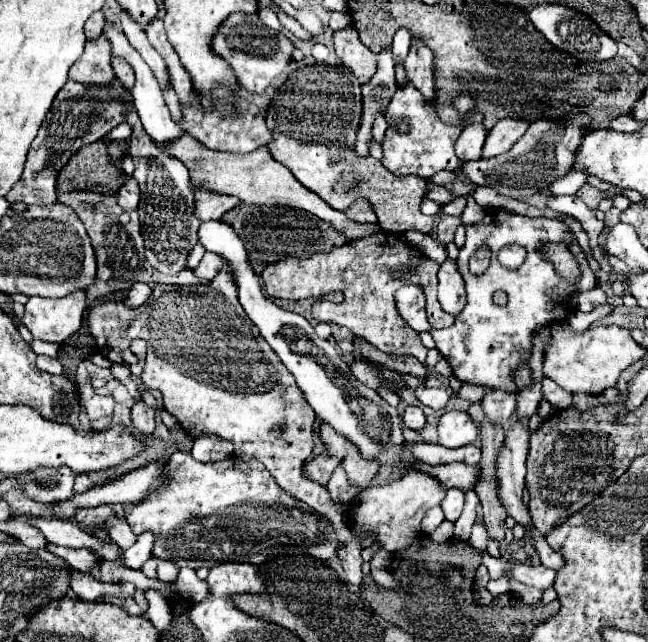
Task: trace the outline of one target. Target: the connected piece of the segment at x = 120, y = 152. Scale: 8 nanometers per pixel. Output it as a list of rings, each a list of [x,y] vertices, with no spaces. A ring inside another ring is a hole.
[[[114,140],[108,142],[108,156],[112,158],[112,162],[120,162],[126,154],[128,154],[128,146],[120,146],[120,144],[114,142]]]

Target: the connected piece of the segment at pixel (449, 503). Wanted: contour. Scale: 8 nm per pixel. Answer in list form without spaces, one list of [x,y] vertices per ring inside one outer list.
[[[456,488],[448,490],[442,504],[440,504],[440,508],[444,512],[444,518],[450,520],[450,522],[456,522],[460,518],[462,506],[464,506],[464,494],[462,494],[462,490],[456,490]]]

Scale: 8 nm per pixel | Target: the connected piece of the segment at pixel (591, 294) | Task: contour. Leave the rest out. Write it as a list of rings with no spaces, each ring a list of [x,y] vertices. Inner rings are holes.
[[[596,286],[592,290],[578,292],[578,306],[576,306],[576,310],[580,310],[580,312],[592,312],[594,306],[604,304],[604,302],[608,302],[608,296]]]

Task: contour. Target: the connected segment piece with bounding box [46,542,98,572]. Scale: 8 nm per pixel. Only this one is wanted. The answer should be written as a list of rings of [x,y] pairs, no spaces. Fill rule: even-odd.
[[[46,544],[46,550],[50,550],[52,554],[64,558],[68,564],[72,564],[76,570],[80,572],[90,572],[96,564],[98,564],[98,558],[86,550],[86,548],[80,548],[80,550],[70,550],[66,546],[56,546],[56,544]]]

